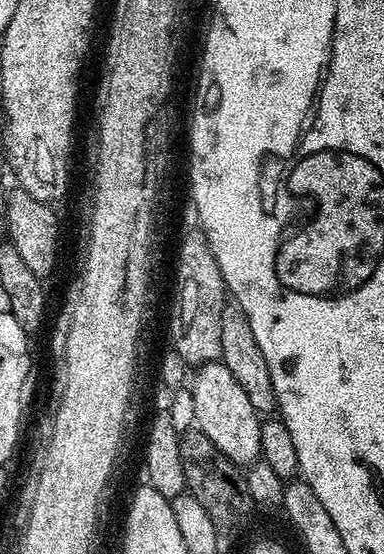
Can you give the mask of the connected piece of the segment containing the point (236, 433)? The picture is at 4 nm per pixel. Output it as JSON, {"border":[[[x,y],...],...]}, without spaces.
{"border":[[[221,360],[201,363],[197,370],[198,375],[195,378],[193,375],[192,378],[192,393],[196,404],[194,420],[197,429],[202,430],[204,436],[208,436],[208,440],[212,440],[212,444],[216,444],[216,448],[220,448],[220,452],[224,452],[224,456],[228,456],[228,460],[239,464],[253,464],[259,461],[262,452],[260,428],[263,419],[260,417],[259,411],[254,409],[252,400],[248,400],[248,392],[244,392],[244,388],[240,388],[236,376],[232,376],[232,372],[228,372],[228,368]]]}

